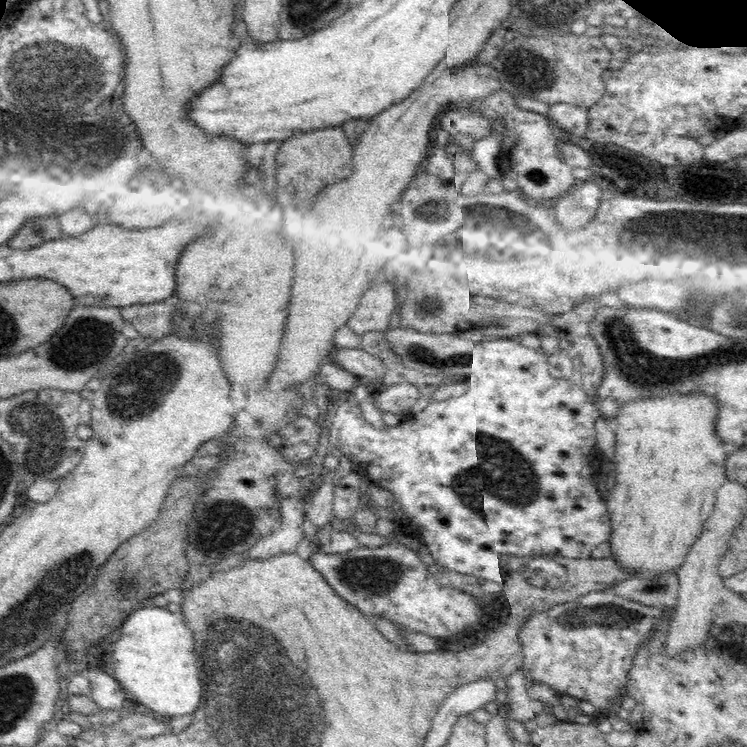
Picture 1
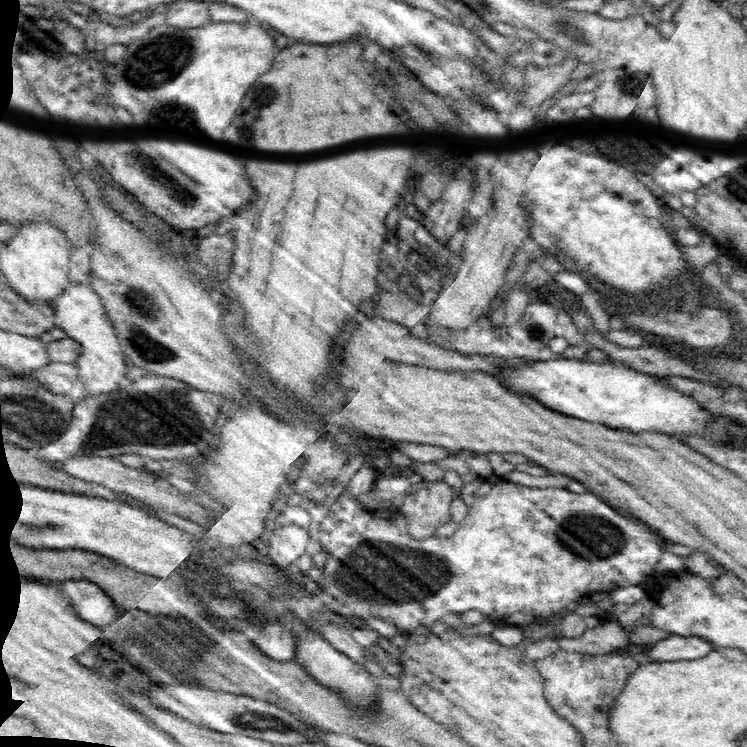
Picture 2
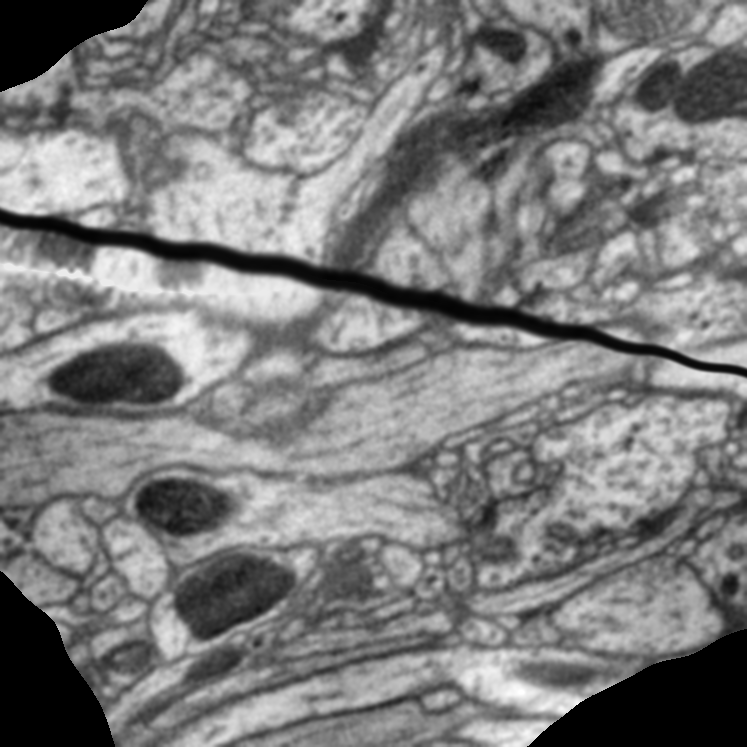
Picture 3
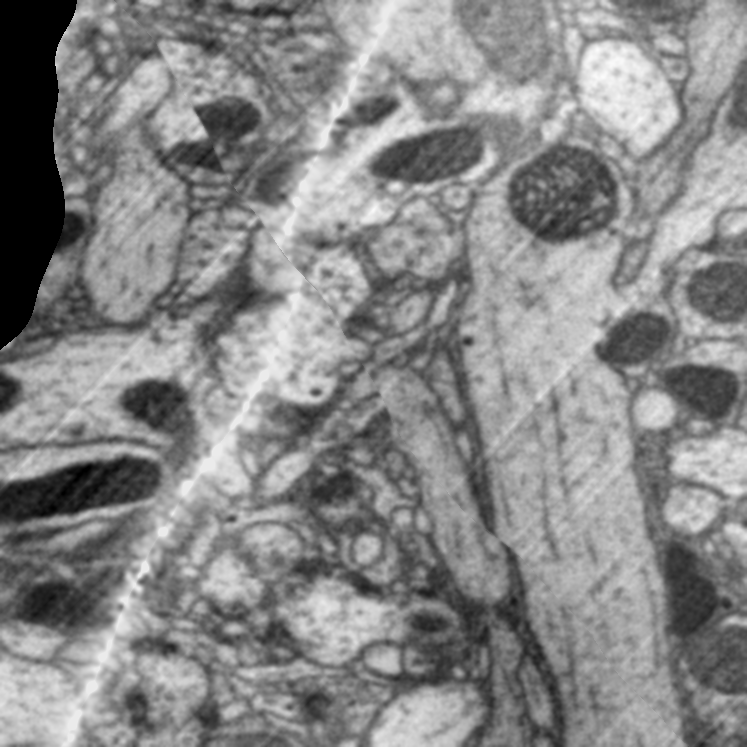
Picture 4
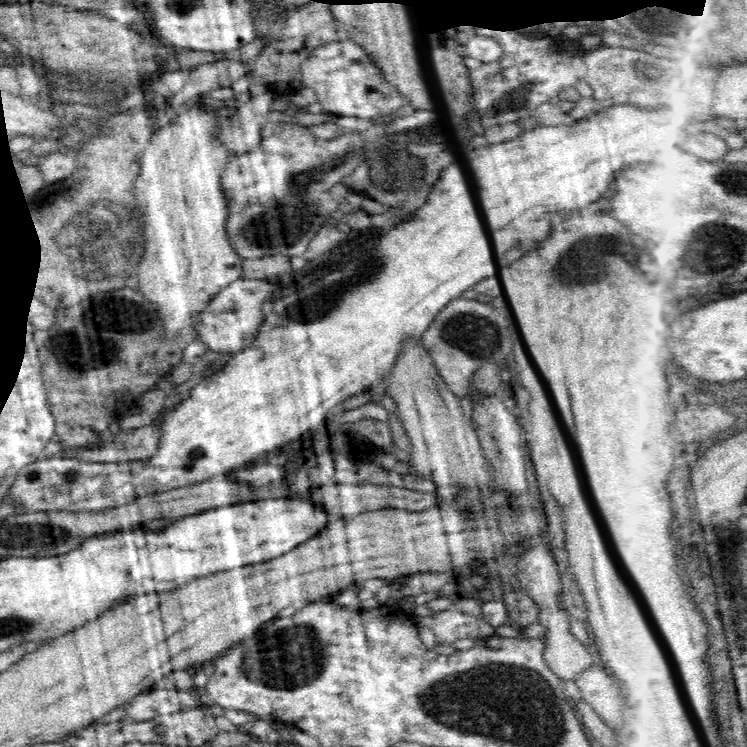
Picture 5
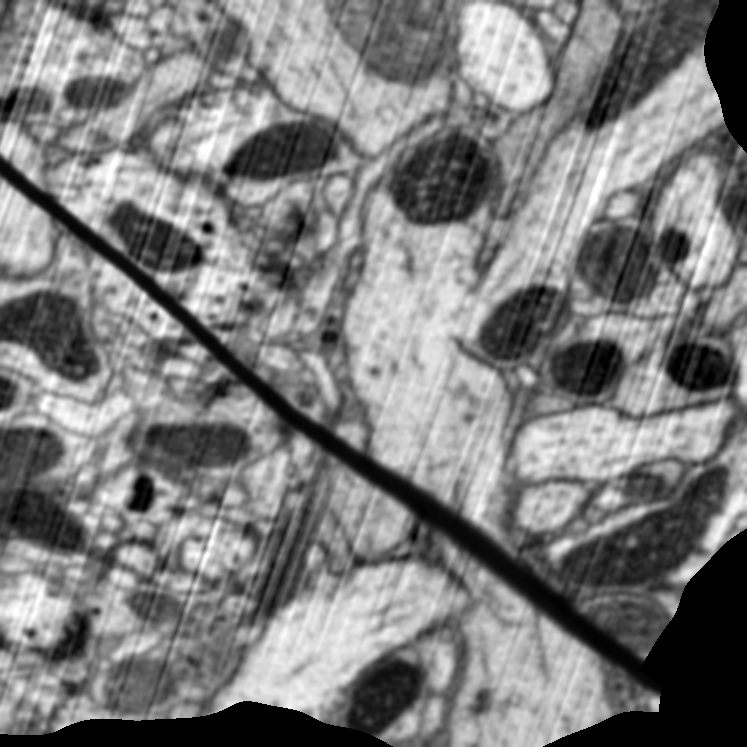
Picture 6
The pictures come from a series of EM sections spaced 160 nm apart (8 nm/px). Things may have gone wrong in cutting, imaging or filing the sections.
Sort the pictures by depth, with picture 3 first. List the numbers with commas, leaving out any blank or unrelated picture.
3, 2, 5, 4, 6, 1

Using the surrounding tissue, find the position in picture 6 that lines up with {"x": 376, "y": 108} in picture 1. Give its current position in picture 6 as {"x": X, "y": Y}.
{"x": 318, "y": 592}

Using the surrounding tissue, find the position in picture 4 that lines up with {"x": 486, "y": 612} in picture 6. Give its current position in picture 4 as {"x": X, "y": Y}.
{"x": 593, "y": 697}

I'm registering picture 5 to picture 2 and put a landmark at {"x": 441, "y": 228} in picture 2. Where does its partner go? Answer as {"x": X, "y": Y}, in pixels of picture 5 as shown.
{"x": 475, "y": 400}

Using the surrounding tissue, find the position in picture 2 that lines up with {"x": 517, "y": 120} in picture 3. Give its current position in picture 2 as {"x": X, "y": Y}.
{"x": 612, "y": 144}

